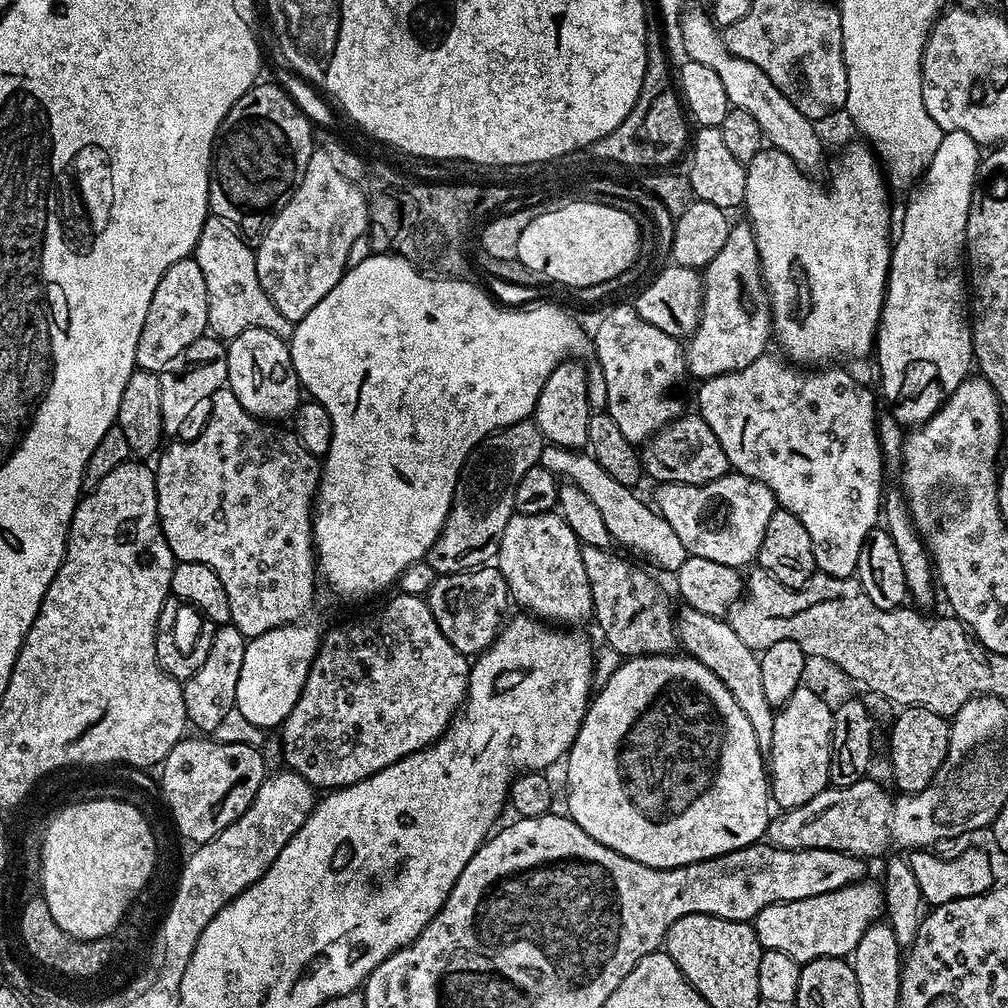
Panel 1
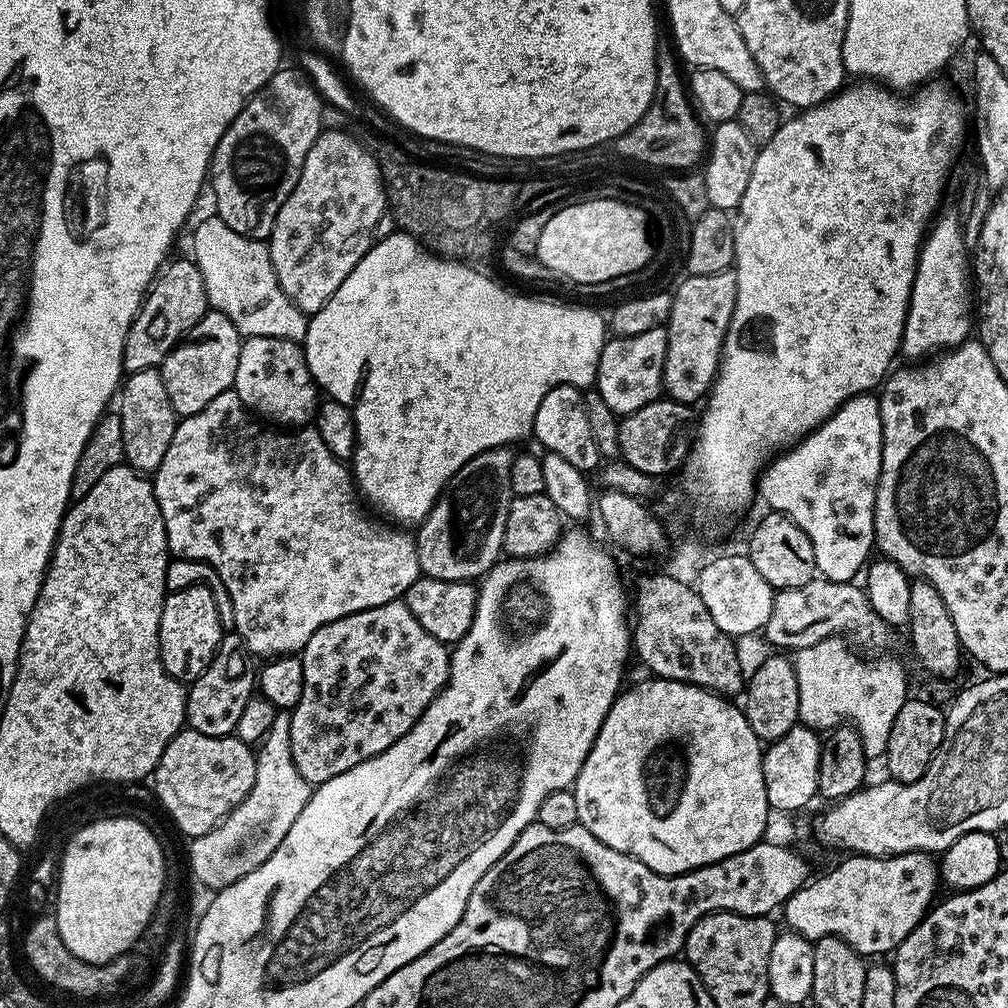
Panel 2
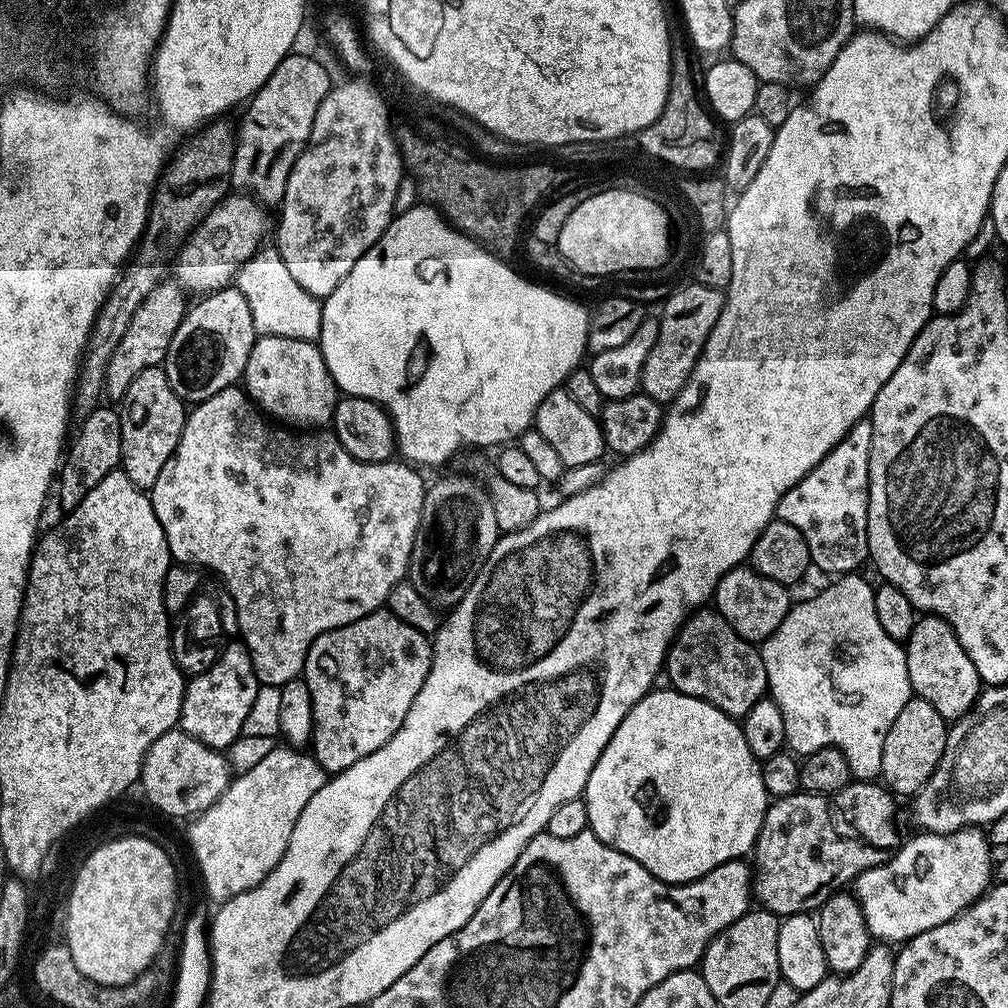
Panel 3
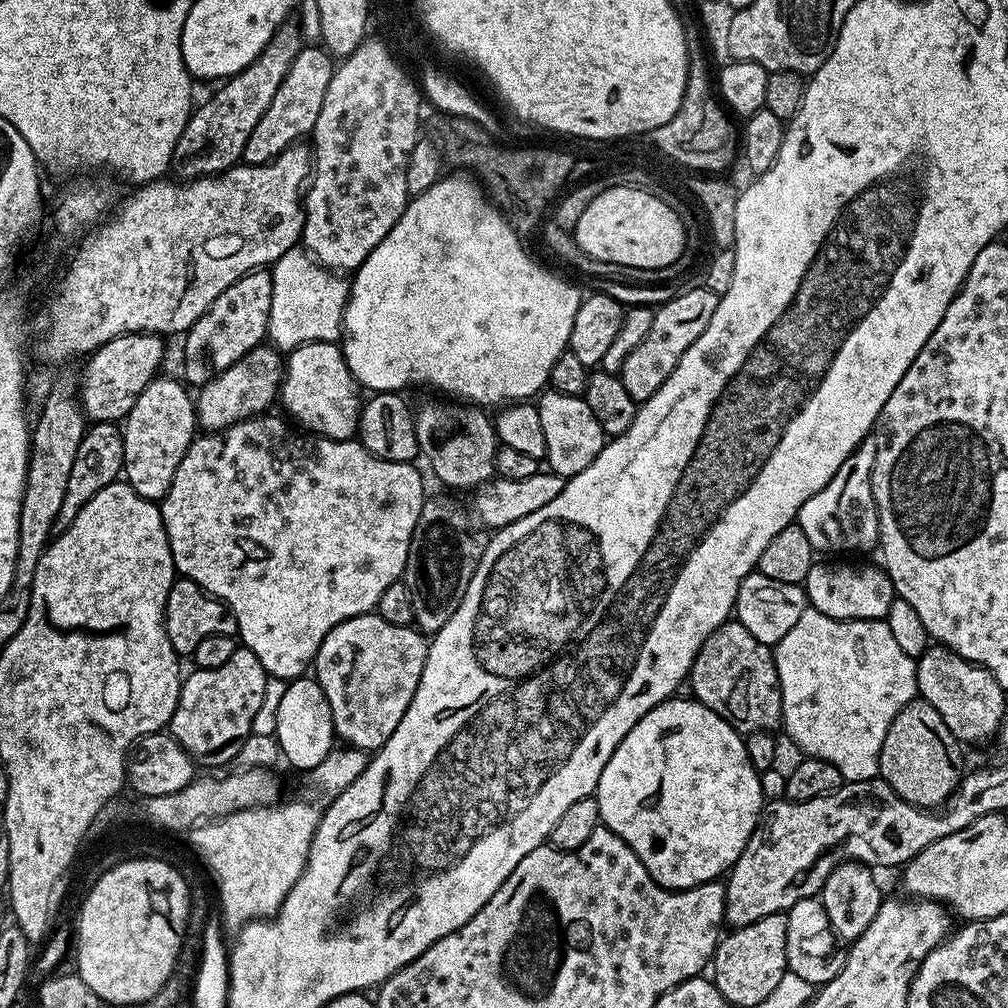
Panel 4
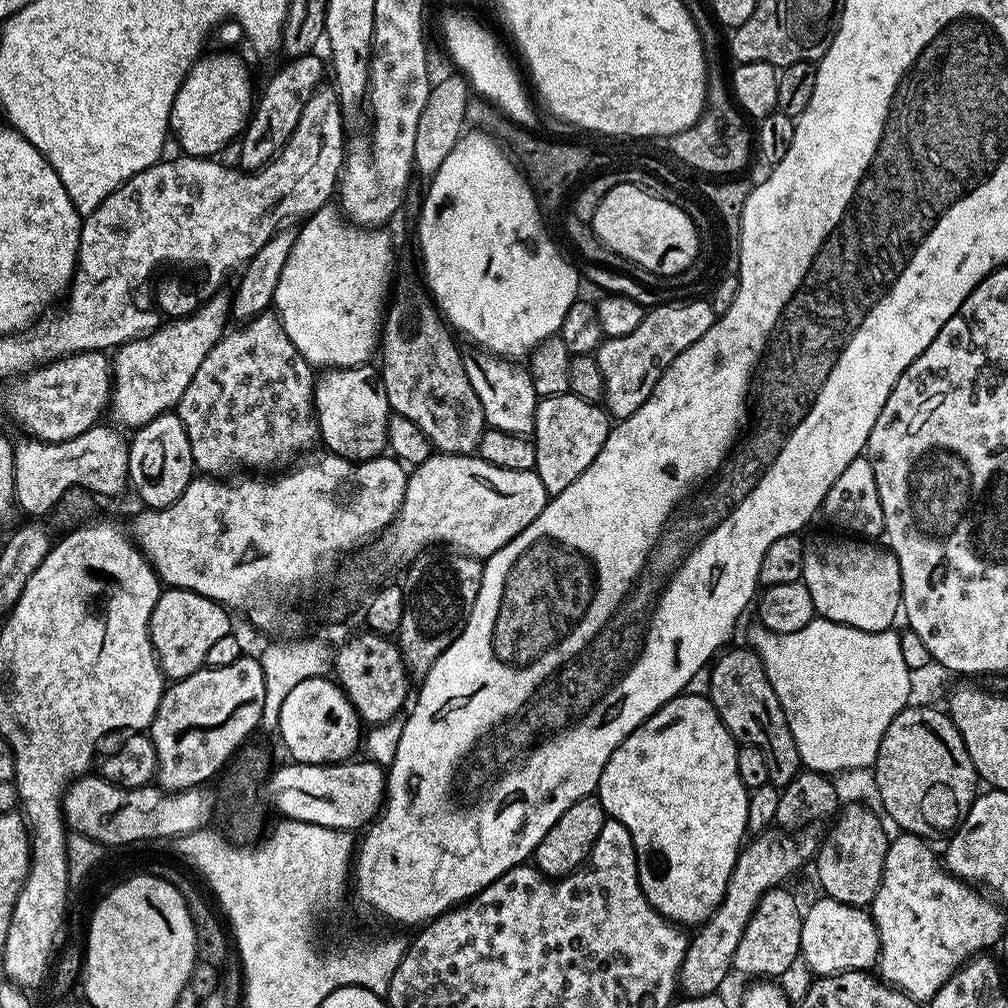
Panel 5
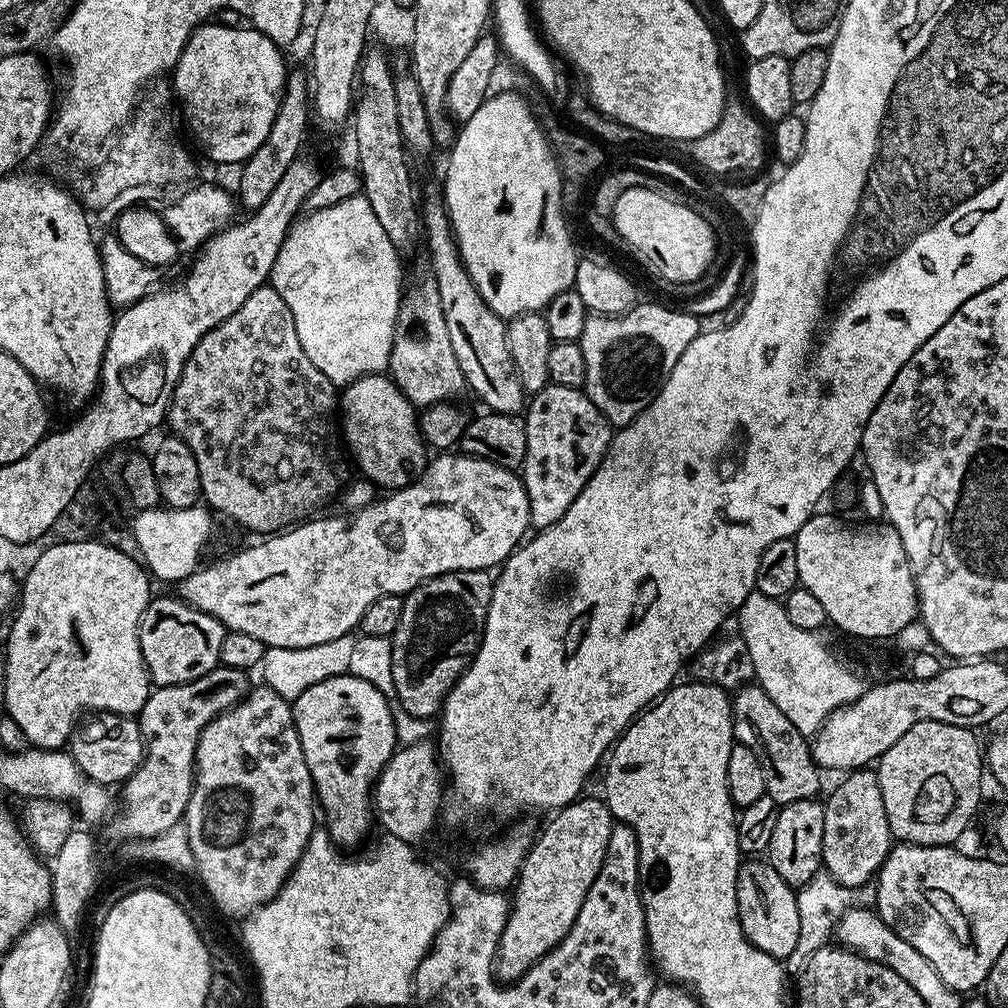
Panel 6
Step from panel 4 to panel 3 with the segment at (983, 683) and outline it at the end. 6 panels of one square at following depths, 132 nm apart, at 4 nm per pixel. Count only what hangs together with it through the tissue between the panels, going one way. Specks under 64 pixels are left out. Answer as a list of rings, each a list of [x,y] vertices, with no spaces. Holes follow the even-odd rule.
[[[935,614],[921,615],[906,642],[904,653],[913,693],[930,702],[945,722],[955,722],[971,710],[981,694],[982,681],[974,662],[970,662],[970,654],[962,650],[962,642],[958,642],[954,630],[943,618]]]

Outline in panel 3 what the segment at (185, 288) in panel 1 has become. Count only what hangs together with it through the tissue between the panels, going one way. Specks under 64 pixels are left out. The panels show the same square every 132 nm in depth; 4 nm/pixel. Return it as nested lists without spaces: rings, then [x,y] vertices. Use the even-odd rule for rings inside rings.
[[[162,282],[138,306],[138,314],[134,314],[134,322],[130,322],[130,330],[122,334],[122,342],[118,342],[118,350],[114,350],[114,358],[110,358],[110,366],[104,379],[107,395],[112,395],[116,402],[123,401],[130,382],[134,382],[139,372],[163,365],[164,355],[170,346],[170,338],[174,338],[174,330],[178,330],[186,311],[184,299],[186,293],[179,284]]]

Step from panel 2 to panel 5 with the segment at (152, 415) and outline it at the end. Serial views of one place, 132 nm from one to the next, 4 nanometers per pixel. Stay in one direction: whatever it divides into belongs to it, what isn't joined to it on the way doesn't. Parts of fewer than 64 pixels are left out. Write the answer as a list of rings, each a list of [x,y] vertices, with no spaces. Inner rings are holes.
[[[172,410],[163,412],[135,429],[131,435],[128,445],[128,484],[131,491],[134,490],[140,495],[145,509],[168,508],[194,478],[190,438],[186,434],[186,426],[182,426],[182,418]]]

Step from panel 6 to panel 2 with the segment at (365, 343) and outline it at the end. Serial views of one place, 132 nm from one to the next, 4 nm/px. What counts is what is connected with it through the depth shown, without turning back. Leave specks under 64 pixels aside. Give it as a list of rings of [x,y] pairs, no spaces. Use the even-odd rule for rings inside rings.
[[[212,214],[209,220],[204,220],[192,232],[192,252],[191,259],[195,260],[198,270],[202,274],[202,282],[204,289],[208,295],[209,309],[226,314],[226,318],[230,318],[230,322],[234,322],[234,326],[240,331],[241,337],[261,336],[262,338],[282,338],[283,340],[303,341],[306,330],[308,329],[309,317],[302,310],[298,310],[298,306],[294,306],[294,302],[290,302],[290,298],[286,298],[286,294],[282,290],[282,286],[278,282],[278,278],[274,274],[274,266],[270,262],[270,250],[267,243],[263,240],[255,240],[254,238],[246,238],[242,234],[238,234],[234,230],[230,230],[230,226],[226,226],[226,222],[222,222],[220,217]]]

